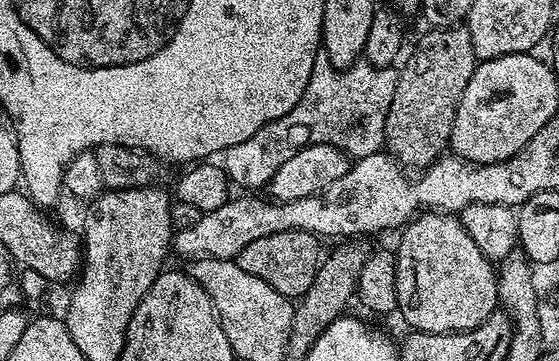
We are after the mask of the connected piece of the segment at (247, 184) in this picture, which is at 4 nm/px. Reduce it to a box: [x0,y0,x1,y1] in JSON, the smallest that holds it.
[223,54,398,190]

